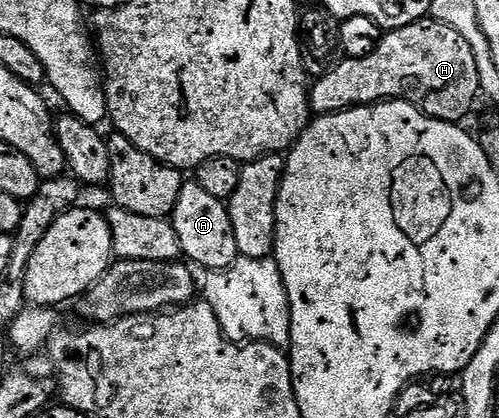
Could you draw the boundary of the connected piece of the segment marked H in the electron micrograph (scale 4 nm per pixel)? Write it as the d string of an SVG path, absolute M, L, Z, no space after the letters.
M433 17L421 19L412 25L404 25L395 31L386 31L376 49L368 53L368 57L343 58L341 62L331 71L324 72L315 83L313 80L309 88L310 105L318 115L335 115L347 107L368 107L372 103L401 101L414 104L419 111L431 115L434 119L461 124L462 118L473 109L474 102L480 99L482 86L472 45L468 45L468 41L464 41L464 37L456 33L456 29Z

